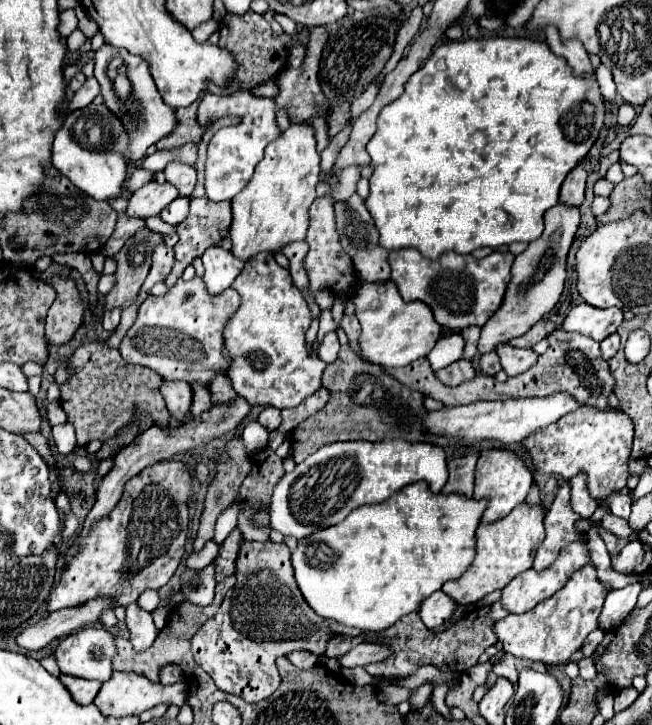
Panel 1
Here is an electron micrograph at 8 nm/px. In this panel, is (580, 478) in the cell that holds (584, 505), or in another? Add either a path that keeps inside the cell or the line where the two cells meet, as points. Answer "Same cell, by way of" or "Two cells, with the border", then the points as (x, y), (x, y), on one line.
Same cell, by way of (579, 494)

